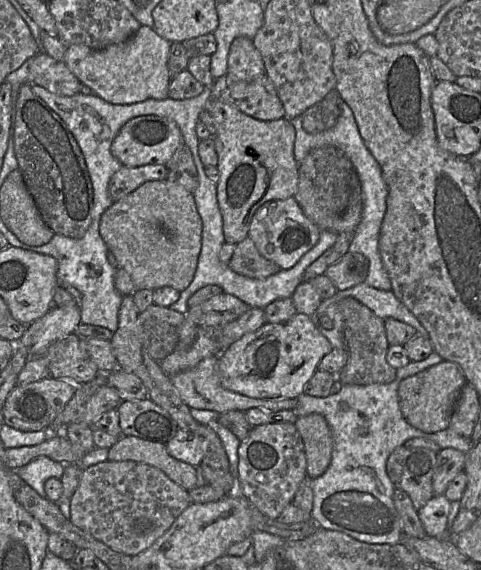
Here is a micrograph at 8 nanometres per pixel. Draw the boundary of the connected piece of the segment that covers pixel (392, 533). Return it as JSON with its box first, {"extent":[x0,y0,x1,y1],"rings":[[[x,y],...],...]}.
{"extent":[292,350,443,544],"rings":[[[434,350],[422,361],[410,361],[406,366],[396,370],[396,376],[390,383],[370,385],[343,385],[338,393],[327,397],[314,397],[301,394],[292,412],[299,418],[309,414],[322,415],[332,432],[333,450],[328,469],[321,476],[311,480],[313,489],[312,519],[328,530],[346,533],[354,539],[369,544],[397,544],[403,536],[400,518],[393,502],[395,486],[387,472],[386,463],[389,455],[408,440],[426,437],[426,433],[411,426],[403,417],[398,397],[398,387],[402,380],[422,372],[443,361]]]}

